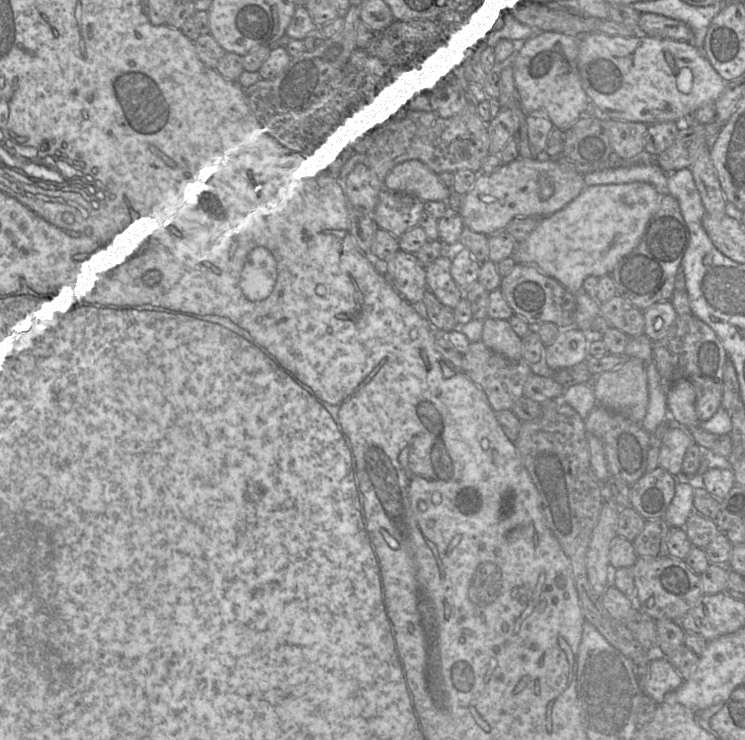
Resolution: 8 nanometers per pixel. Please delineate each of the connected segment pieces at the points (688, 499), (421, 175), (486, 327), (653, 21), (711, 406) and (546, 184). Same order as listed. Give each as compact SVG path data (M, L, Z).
M682 472L675 475L675 477L677 479L675 494L663 519L670 527L684 528L688 517L693 512L693 489L699 481L697 481L696 475L686 477Z
M407 160L394 166L386 175L383 187L398 192L413 194L422 201L447 201L450 188L439 180L436 173L419 160Z
M486 317L483 320L481 341L488 349L502 356L513 359L522 357L522 338L506 319Z
M642 13L638 32L655 38L692 42L692 29L684 22L655 13Z
M693 314L678 315L666 336L653 341L652 344L653 361L665 392L668 392L676 381L687 379L695 389L695 410L698 419L704 422L711 418L721 406L724 366L728 360L728 354L717 334Z
M535 157L522 158L504 163L491 174L478 173L474 184L462 196L459 214L463 220L463 226L470 230L483 233L487 236L505 230L508 223L517 217L525 216L549 216L575 199L586 187L582 174L559 164L554 158Z

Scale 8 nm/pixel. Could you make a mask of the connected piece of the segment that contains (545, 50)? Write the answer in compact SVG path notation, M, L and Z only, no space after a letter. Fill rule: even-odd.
M556 31L536 32L524 41L512 58L512 69L520 102L525 113L543 109L554 127L562 131L584 116L589 101L578 71L580 36Z

